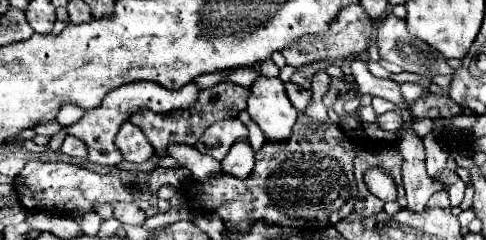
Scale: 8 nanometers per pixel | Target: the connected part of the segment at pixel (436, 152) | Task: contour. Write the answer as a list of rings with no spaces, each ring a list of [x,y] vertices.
[[[434,134],[424,136],[422,142],[426,146],[426,172],[432,180],[436,180],[442,172],[454,172],[458,168],[452,154],[440,146]]]

